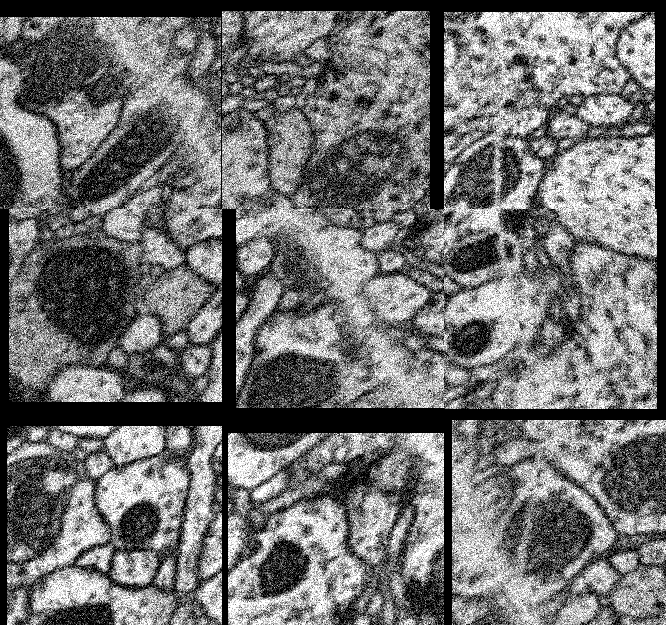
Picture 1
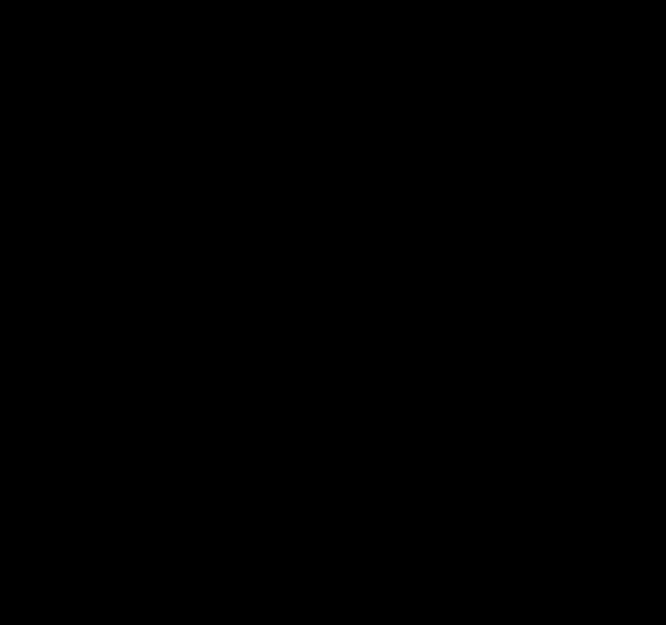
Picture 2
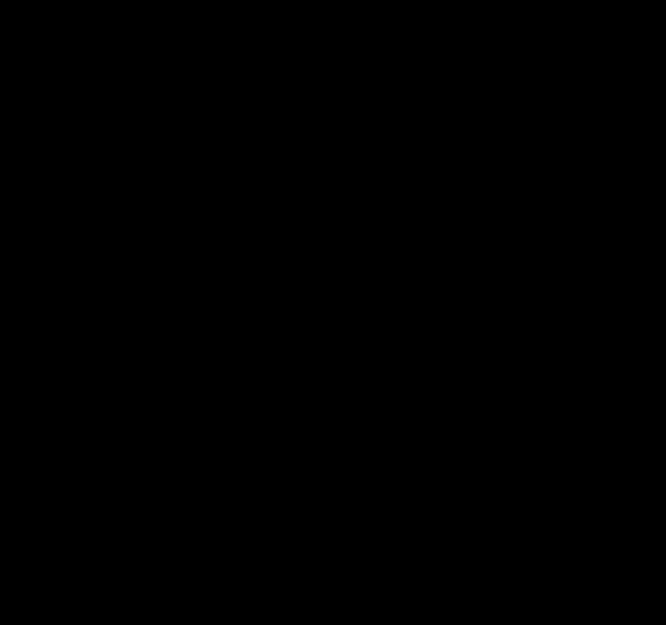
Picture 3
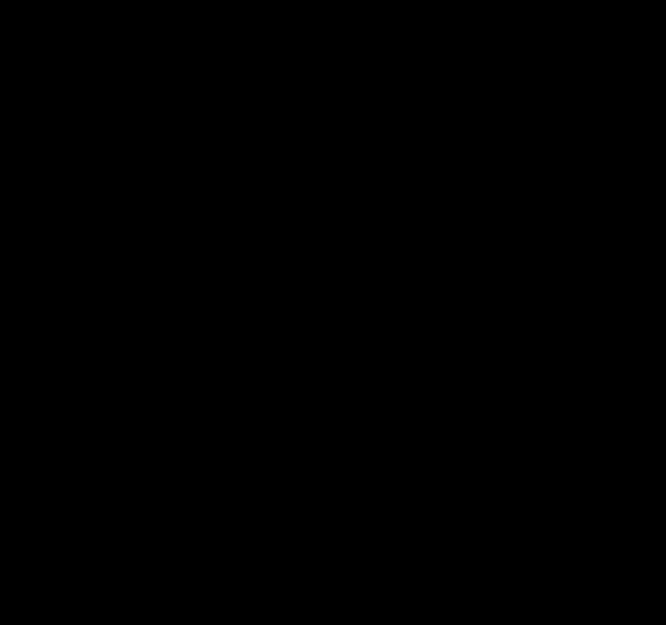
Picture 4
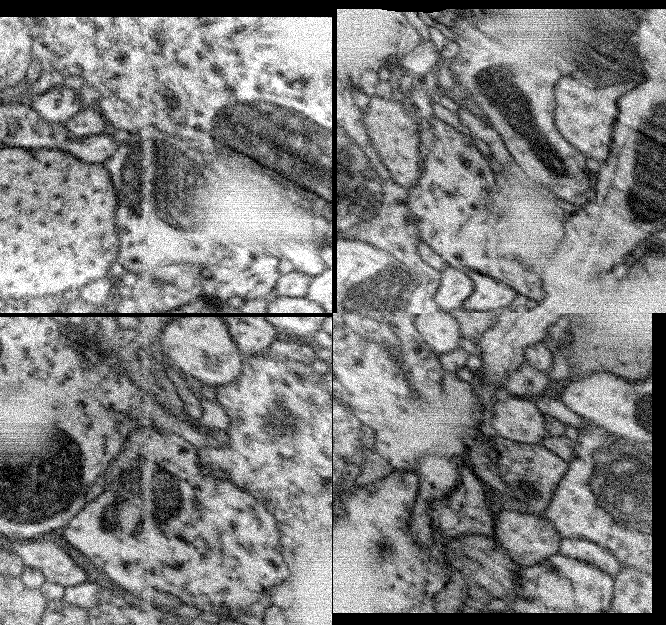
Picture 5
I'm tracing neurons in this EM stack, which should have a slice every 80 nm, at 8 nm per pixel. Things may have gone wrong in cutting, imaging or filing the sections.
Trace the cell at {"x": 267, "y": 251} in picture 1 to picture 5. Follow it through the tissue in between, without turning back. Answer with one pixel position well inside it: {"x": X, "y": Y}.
{"x": 457, "y": 285}

